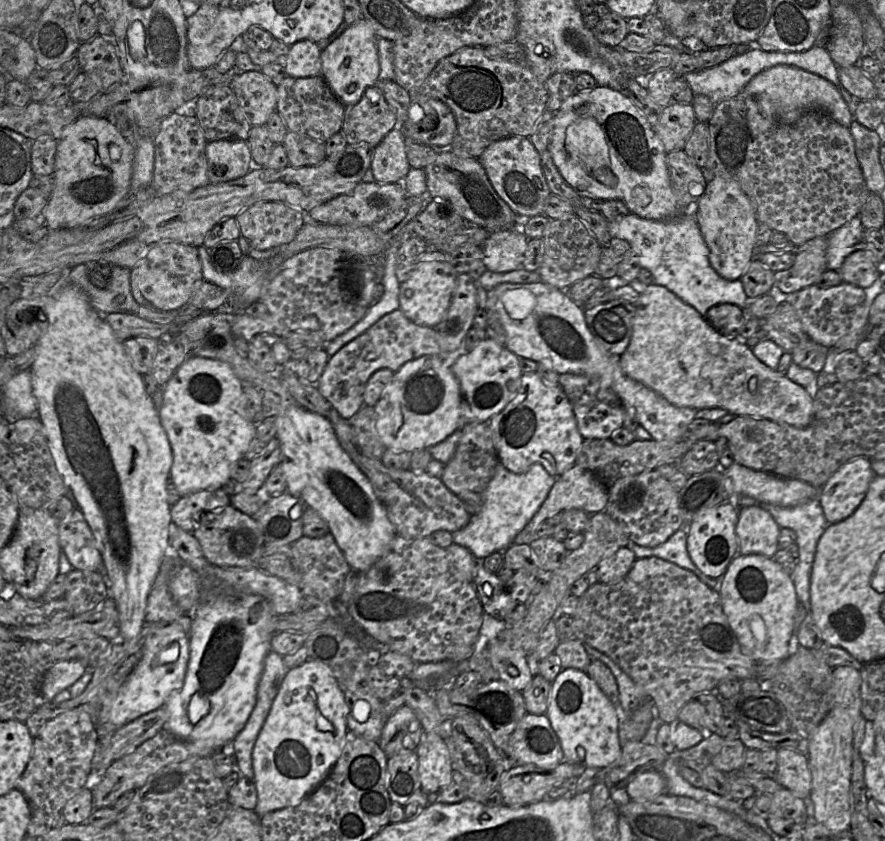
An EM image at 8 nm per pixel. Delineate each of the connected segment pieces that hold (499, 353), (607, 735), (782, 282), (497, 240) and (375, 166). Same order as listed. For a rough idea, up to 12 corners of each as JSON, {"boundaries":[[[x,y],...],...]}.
{"boundaries":[[[493,339],[450,367],[465,422],[489,422],[516,396],[519,357]],[[563,669],[546,716],[564,760],[621,757],[615,705],[585,672]],[[828,239],[797,246],[794,263],[775,272],[792,293],[815,284],[827,268]],[[520,228],[491,232],[482,247],[486,269],[522,268]],[[394,128],[374,148],[370,171],[381,184],[411,169],[406,137]]]}

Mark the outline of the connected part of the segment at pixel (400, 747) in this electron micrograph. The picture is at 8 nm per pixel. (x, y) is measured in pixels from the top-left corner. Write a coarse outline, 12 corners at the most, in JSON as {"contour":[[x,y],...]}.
{"contour":[[404,704],[382,729],[379,746],[389,758],[414,751],[424,731]]}

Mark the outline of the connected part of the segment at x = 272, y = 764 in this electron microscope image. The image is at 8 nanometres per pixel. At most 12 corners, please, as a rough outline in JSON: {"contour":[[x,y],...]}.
{"contour":[[288,670],[252,752],[255,813],[298,805],[341,755],[332,671]]}

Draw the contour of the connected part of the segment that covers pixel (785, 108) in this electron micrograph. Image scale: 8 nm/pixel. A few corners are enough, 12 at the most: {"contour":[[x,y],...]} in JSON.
{"contour":[[788,65],[741,91],[762,114],[793,123],[819,110],[850,127],[854,114],[828,80]]}

